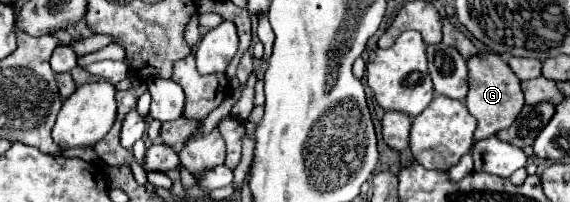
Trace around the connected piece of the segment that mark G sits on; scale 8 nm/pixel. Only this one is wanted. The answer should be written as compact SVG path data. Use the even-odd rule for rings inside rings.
M480 52L478 56L468 60L468 84L470 84L470 90L466 96L466 108L478 120L474 140L490 138L496 132L508 128L522 112L524 92L522 92L520 80L514 76L510 66L494 52Z

